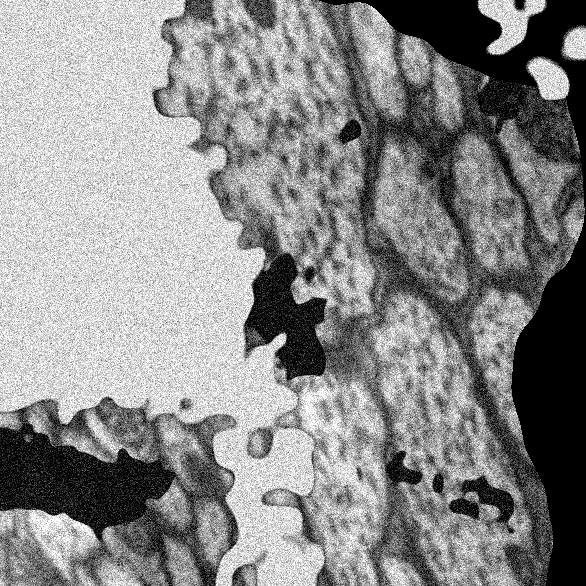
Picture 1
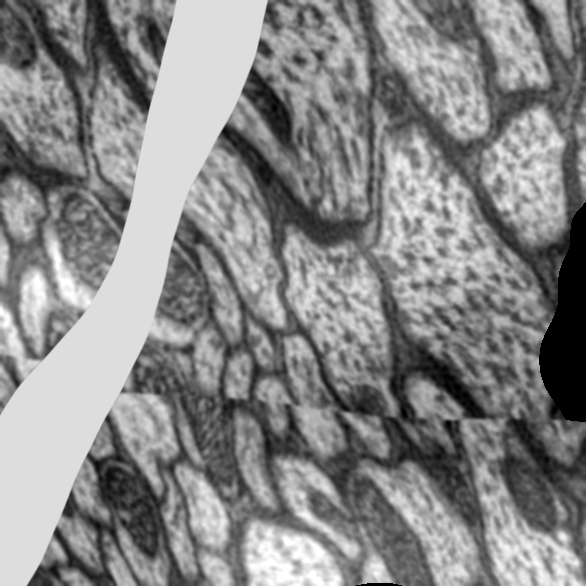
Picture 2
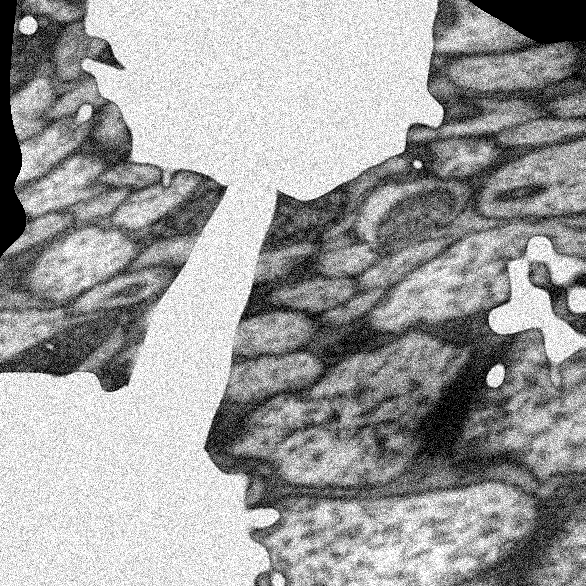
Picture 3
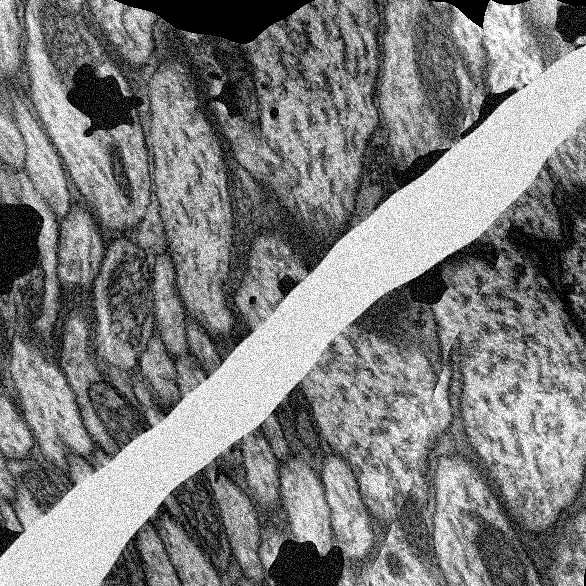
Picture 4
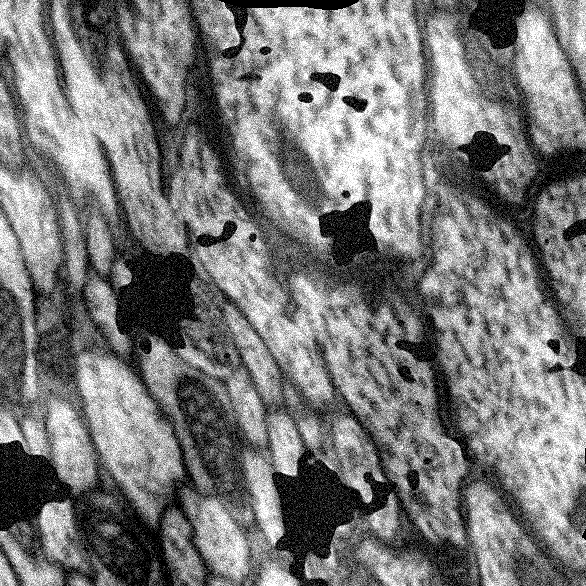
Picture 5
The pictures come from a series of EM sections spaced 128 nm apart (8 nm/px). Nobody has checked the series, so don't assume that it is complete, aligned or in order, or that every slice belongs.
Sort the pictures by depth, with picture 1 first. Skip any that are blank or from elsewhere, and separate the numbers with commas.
1, 5, 2, 3, 4

